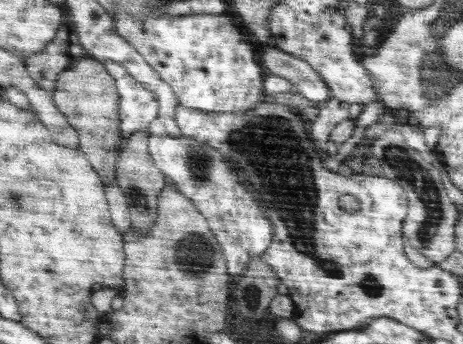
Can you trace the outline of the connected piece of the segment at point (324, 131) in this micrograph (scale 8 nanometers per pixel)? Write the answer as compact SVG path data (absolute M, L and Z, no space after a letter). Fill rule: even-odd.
M334 98L320 104L319 115L310 127L313 139L317 140L317 146L322 147L323 152L330 145L332 129L339 122L349 119L350 105L350 103Z

